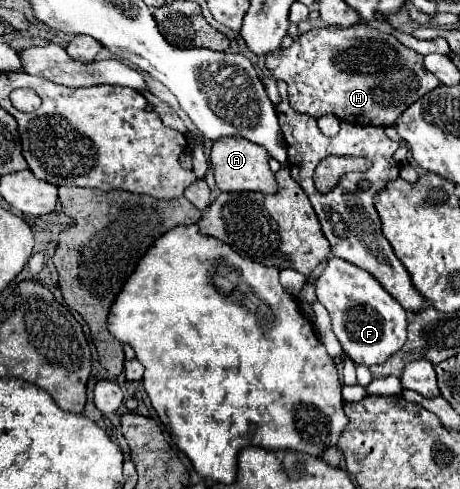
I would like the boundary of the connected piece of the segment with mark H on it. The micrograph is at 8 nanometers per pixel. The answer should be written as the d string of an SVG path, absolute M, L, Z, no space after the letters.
M369 24L351 28L313 28L289 46L267 56L267 68L275 80L287 82L289 104L301 114L321 118L333 114L339 120L363 126L395 126L407 106L439 86L439 80L425 70L421 58L401 56L395 66L385 64L381 38L389 38Z

